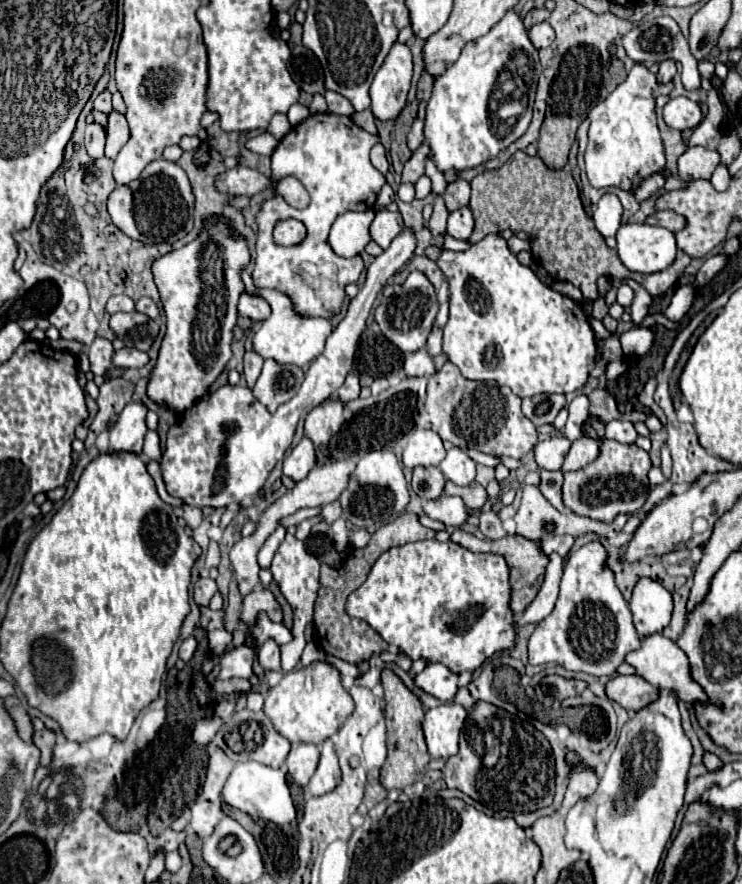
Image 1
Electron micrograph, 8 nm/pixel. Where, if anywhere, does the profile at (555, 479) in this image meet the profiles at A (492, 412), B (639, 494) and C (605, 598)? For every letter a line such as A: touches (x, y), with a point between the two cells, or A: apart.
A: apart
B: touches (562, 492)
C: apart

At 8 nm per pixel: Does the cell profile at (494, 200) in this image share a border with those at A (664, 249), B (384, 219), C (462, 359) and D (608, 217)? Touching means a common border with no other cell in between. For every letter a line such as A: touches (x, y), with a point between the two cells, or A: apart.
A: touches (644, 273)
B: apart
C: touches (484, 237)
D: touches (596, 226)

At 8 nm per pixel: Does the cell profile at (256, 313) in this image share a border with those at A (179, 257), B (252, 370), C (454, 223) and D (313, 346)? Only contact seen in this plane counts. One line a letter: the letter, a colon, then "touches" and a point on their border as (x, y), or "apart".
A: touches (238, 302)
B: apart
C: apart
D: touches (268, 303)

